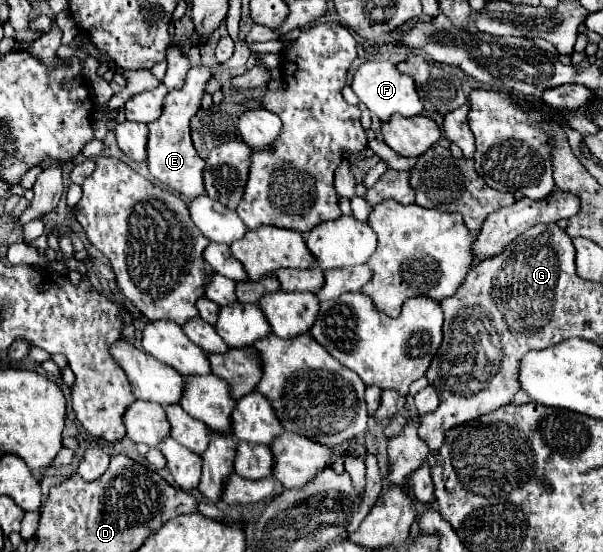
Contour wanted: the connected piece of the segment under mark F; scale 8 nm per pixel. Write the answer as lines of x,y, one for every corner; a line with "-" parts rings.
374,60
374,62
364,62
352,80
352,90
356,92
356,96
360,98
360,102
372,112
376,114
382,122
390,120
392,114
402,114
402,116
418,116
422,114
422,100
416,92
416,84
408,74
402,74
392,62
388,60

